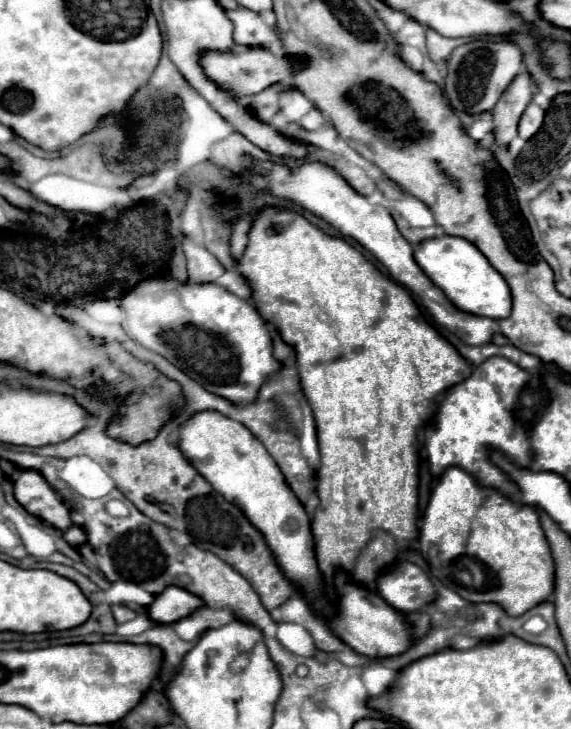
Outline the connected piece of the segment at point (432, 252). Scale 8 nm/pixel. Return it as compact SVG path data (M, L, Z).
M455 236L431 238L415 250L415 260L431 282L439 286L459 310L493 320L503 320L511 314L511 290L507 282L471 242Z

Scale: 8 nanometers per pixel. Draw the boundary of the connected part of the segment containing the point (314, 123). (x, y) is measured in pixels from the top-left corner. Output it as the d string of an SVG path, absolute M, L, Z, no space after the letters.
M313 108L309 114L305 114L303 118L301 118L301 122L299 122L305 130L319 130L321 126L325 126L325 118L323 118L323 114L317 110L317 108Z

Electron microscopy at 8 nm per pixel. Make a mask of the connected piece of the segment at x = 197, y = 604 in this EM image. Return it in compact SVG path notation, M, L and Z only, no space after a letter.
M167 586L147 608L147 616L157 624L173 624L191 616L191 612L197 612L201 606L203 600L199 600L199 596L191 596L185 588Z

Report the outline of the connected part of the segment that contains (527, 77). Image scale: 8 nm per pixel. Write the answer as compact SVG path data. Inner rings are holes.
M529 72L517 74L515 80L509 84L509 88L503 92L499 102L493 108L493 130L499 144L509 144L517 136L517 124L527 108L527 104L533 100L537 86Z

